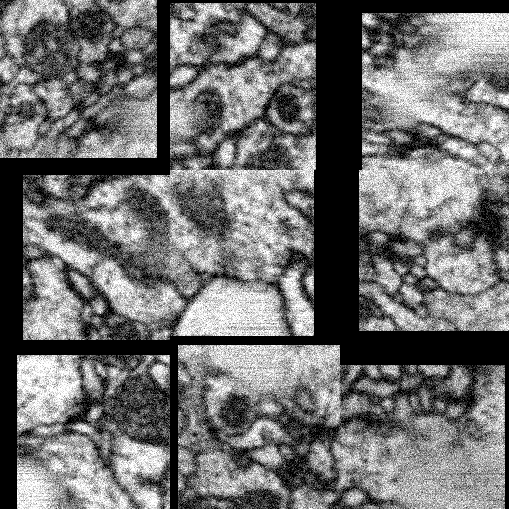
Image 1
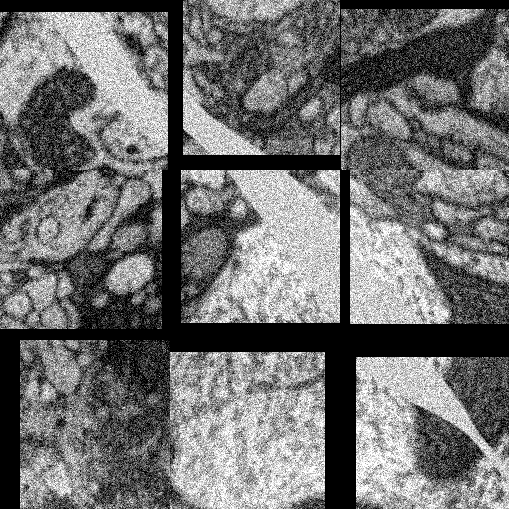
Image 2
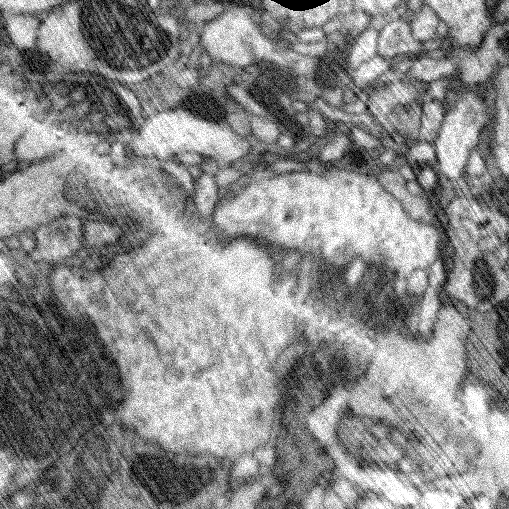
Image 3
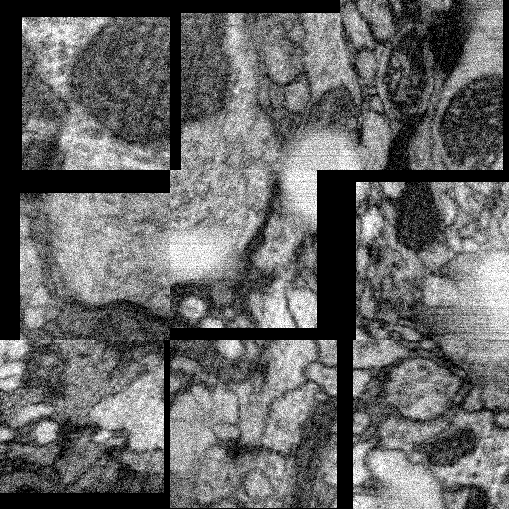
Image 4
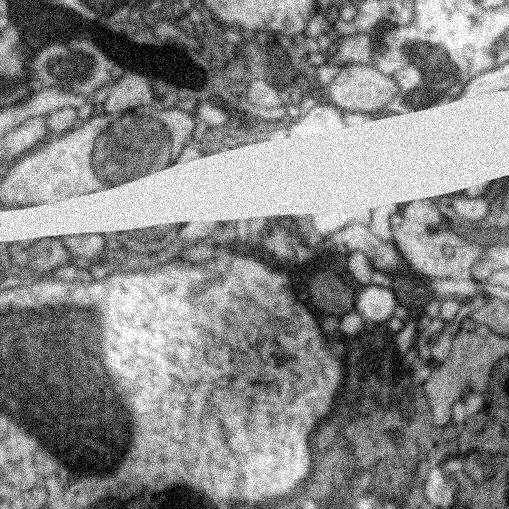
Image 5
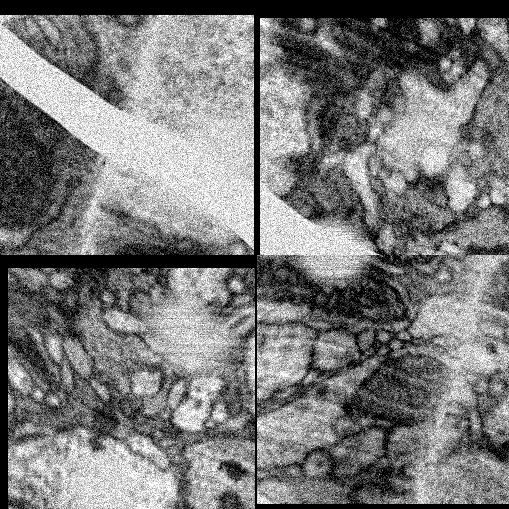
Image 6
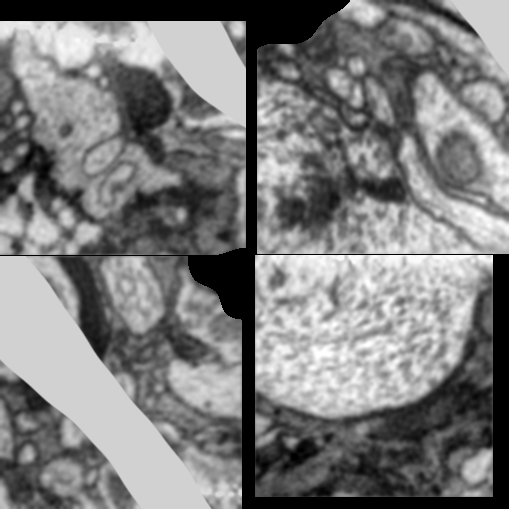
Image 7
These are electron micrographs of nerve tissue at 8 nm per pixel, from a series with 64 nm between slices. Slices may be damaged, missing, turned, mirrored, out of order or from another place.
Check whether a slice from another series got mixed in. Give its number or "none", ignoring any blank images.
1

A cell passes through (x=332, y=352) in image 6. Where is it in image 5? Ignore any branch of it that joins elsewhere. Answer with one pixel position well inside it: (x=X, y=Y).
(x=24, y=139)

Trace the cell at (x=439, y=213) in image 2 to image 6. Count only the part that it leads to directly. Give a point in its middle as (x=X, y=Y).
(x=406, y=438)

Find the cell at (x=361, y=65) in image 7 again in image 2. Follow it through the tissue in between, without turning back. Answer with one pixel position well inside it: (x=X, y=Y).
(x=504, y=213)

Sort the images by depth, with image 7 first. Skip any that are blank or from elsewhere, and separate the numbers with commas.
7, 2, 5, 4, 3, 6

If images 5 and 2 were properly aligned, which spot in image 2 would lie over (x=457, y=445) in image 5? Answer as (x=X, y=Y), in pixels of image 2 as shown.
(x=44, y=432)

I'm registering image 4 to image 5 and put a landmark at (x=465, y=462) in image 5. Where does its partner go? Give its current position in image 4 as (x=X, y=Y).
(x=48, y=442)

